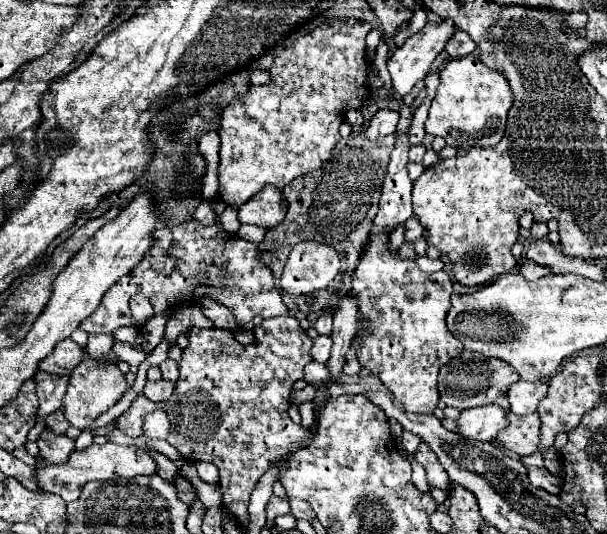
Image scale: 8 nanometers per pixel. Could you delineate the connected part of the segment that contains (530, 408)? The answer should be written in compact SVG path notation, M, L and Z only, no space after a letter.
M516 381L508 389L508 399L510 399L510 411L516 415L530 415L536 411L540 399L544 399L548 391L548 385L542 381Z

